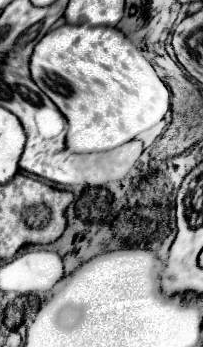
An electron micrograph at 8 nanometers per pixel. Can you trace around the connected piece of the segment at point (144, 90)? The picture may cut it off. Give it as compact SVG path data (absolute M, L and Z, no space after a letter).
M62 25L48 31L34 47L30 71L34 83L66 117L66 147L74 153L114 149L154 127L170 109L168 87L116 27Z

